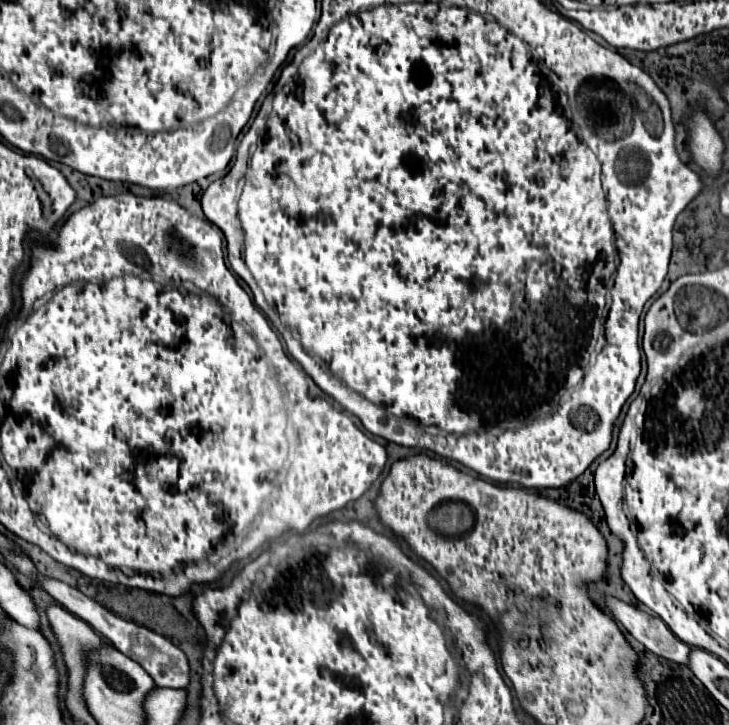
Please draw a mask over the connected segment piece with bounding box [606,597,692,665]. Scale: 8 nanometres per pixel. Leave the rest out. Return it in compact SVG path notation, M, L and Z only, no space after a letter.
M614 597L606 599L606 607L610 609L612 617L622 623L626 631L632 633L648 651L674 663L688 663L692 649L684 641L680 641L660 617L648 615Z

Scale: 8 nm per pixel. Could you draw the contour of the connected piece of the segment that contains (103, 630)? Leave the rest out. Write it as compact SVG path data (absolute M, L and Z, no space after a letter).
M2 551L2 555L4 555L4 559L8 559L18 571L22 571L22 573L28 575L28 577L32 577L34 581L40 581L40 583L44 585L44 589L46 589L60 605L64 605L70 613L74 613L74 615L80 617L82 621L90 623L90 627L94 627L102 637L106 637L112 647L116 647L120 653L124 653L124 655L130 657L132 661L140 663L140 665L148 671L148 675L158 683L158 687L170 687L170 689L186 689L186 687L188 687L188 683L190 683L190 665L188 665L188 659L186 659L184 651L178 649L176 645L172 645L166 637L162 637L162 635L158 635L158 633L154 633L154 631L150 631L150 629L146 629L146 627L140 627L140 625L136 625L136 623L132 623L132 621L126 621L126 619L118 617L116 613L112 613L110 609L106 609L104 605L100 605L100 603L94 601L92 597L86 597L84 593L80 593L78 589L74 589L74 587L70 587L70 585L66 585L66 583L62 583L62 581L42 577L42 575L38 573L36 565L34 565L30 559L26 559L26 557L22 557L22 555L16 555L16 553L12 553L12 551Z

